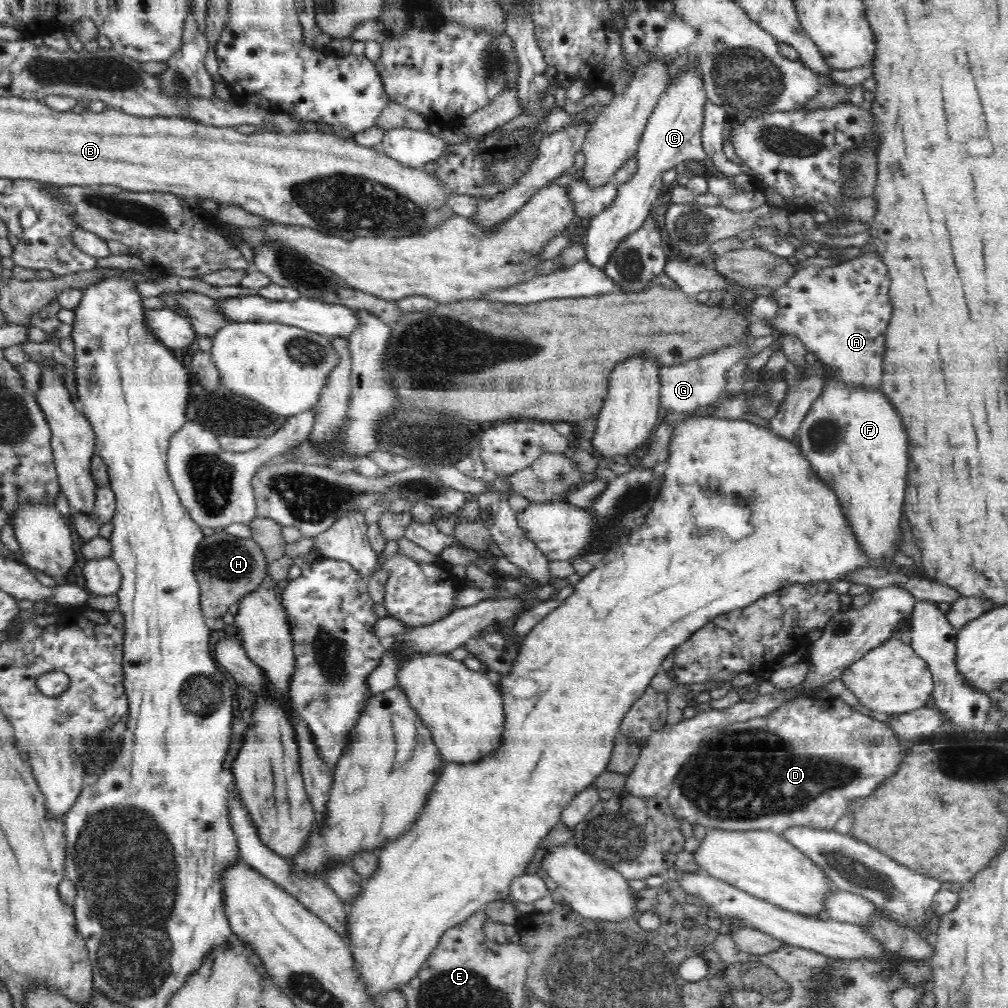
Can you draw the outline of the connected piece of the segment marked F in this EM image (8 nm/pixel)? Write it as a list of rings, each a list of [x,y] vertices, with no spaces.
[[[828,380],[822,394],[812,403],[797,432],[798,445],[802,456],[810,462],[814,474],[820,481],[826,482],[836,492],[842,513],[850,523],[850,532],[858,541],[867,560],[892,558],[894,548],[900,540],[900,514],[903,512],[905,490],[907,487],[908,453],[907,435],[902,425],[902,417],[890,399],[882,392],[856,388],[856,385]]]

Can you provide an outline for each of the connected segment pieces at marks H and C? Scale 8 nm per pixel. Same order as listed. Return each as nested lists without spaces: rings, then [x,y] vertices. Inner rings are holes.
[[[224,531],[205,536],[194,558],[194,574],[201,585],[202,614],[215,621],[228,611],[234,612],[242,597],[266,582],[271,562],[259,548],[251,538],[238,538]]]
[[[694,69],[678,73],[661,94],[658,104],[649,116],[639,142],[635,159],[638,170],[630,182],[618,185],[618,196],[612,206],[593,216],[586,230],[586,261],[604,270],[614,249],[630,235],[637,233],[663,188],[662,175],[687,161],[706,162],[706,153],[701,143],[704,122],[704,104],[708,101],[702,77]]]

